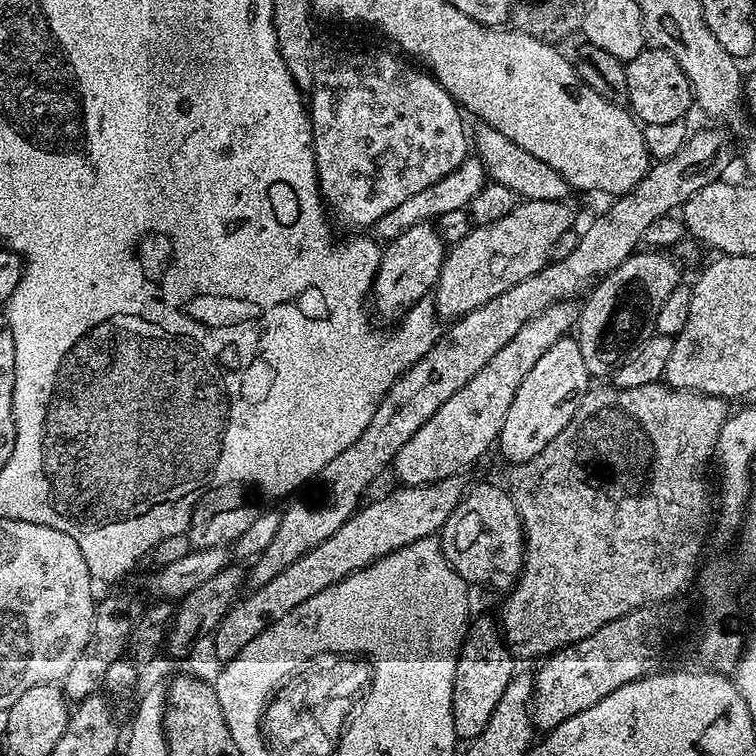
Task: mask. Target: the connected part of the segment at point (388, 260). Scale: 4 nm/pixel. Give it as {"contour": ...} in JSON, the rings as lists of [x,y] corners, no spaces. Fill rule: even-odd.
{"contour":[[[432,222],[410,226],[410,230],[398,234],[398,238],[387,241],[380,253],[380,265],[370,293],[370,304],[375,315],[377,312],[380,316],[400,318],[409,308],[425,299],[436,287],[445,255],[446,245],[440,236],[440,229]]]}

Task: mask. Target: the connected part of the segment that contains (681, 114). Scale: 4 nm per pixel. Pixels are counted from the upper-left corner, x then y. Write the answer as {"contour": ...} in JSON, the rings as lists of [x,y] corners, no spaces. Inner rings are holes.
{"contour":[[[645,47],[644,51],[625,63],[624,69],[628,83],[627,107],[641,125],[684,120],[687,112],[693,111],[690,82],[676,59],[664,48]]]}

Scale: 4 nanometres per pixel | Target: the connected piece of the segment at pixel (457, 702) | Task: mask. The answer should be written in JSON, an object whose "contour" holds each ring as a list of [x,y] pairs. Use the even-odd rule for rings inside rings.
{"contour":[[[480,616],[477,620],[475,617],[464,634],[464,644],[460,647],[460,657],[454,674],[452,713],[457,741],[470,741],[478,734],[482,734],[482,730],[486,730],[486,722],[490,722],[494,706],[498,706],[506,686],[510,686],[517,671],[515,663],[517,664],[517,661],[504,640],[499,623],[493,617],[492,620],[488,616]]]}

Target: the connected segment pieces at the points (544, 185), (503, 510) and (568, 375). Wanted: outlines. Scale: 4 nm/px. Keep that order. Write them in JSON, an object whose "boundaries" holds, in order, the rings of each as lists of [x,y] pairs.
{"boundaries":[[[[481,122],[475,126],[477,128],[474,130],[472,128],[470,132],[470,144],[474,149],[475,156],[484,164],[487,179],[491,183],[510,186],[510,190],[514,190],[517,197],[524,200],[567,201],[569,199],[568,183],[566,178],[562,178],[562,174],[558,174],[558,170],[546,166],[546,162],[542,162],[542,158],[534,158],[534,154],[522,150],[522,146],[510,142],[510,138],[506,138],[506,134],[494,130],[494,126]]],[[[476,484],[465,491],[454,514],[438,533],[440,548],[448,564],[469,585],[489,584],[508,590],[524,568],[524,526],[511,496],[503,487]]],[[[571,335],[564,336],[530,369],[530,374],[522,378],[522,386],[518,386],[518,394],[514,394],[514,402],[510,402],[510,410],[506,410],[506,422],[500,431],[498,449],[515,466],[522,462],[530,462],[534,454],[538,454],[551,440],[574,418],[574,410],[582,402],[582,398],[590,391],[590,377],[586,370],[586,361],[582,359],[579,339]]]]}

